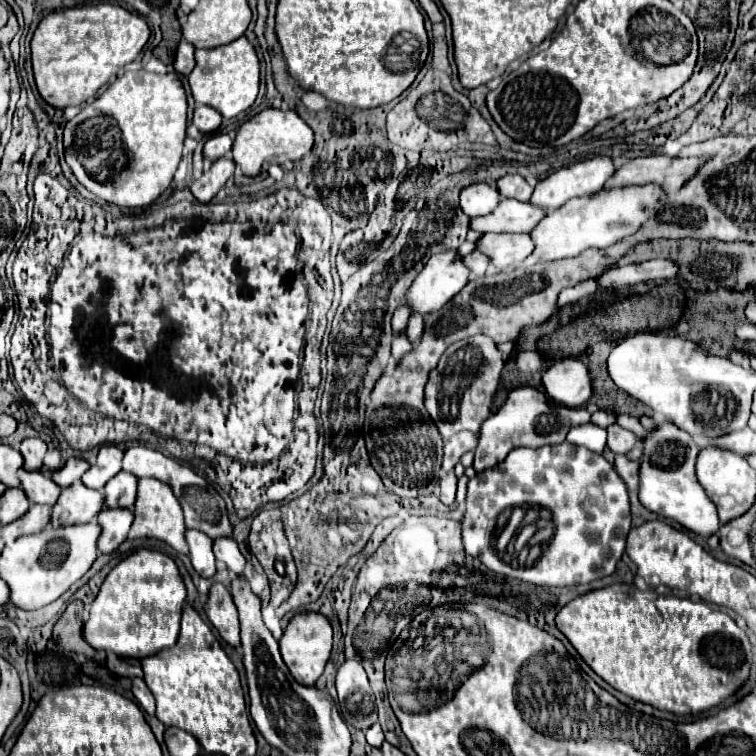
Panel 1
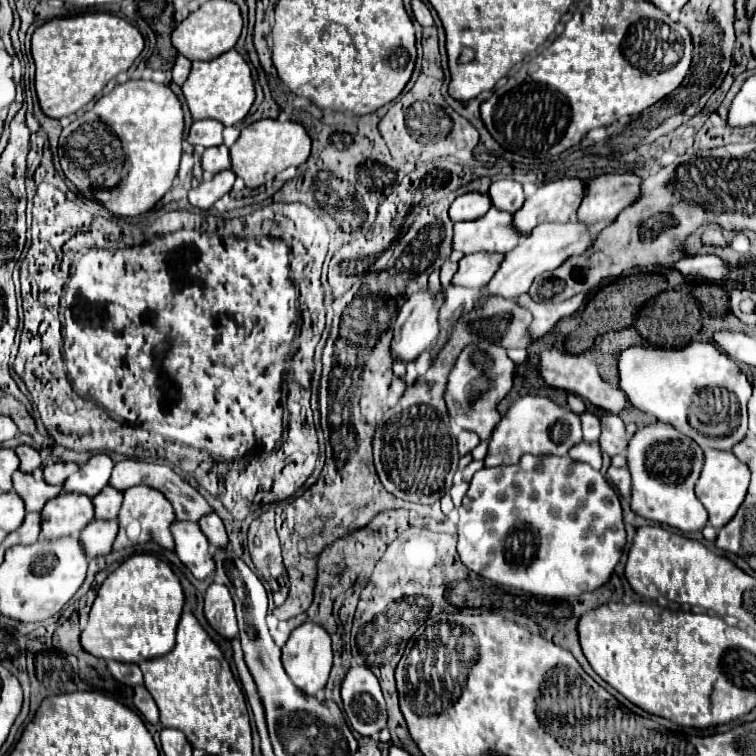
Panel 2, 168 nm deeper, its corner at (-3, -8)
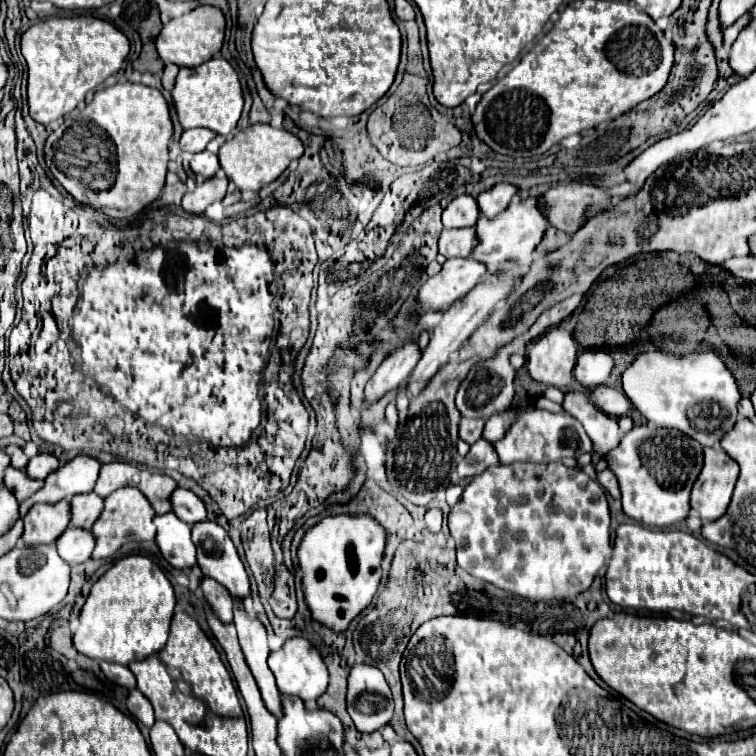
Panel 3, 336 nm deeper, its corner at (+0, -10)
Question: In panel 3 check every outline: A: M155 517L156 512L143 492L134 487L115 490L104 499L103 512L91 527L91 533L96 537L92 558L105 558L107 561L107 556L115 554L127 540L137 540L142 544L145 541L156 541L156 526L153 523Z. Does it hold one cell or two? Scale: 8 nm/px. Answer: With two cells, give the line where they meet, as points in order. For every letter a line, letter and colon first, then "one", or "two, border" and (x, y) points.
A: one

